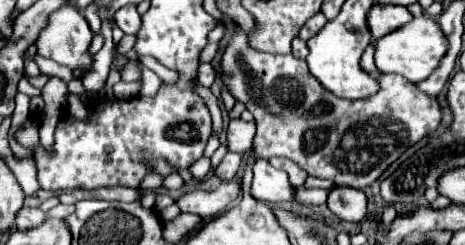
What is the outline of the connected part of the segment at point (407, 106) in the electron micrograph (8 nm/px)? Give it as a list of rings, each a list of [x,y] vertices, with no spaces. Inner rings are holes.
[[[238,31],[238,33],[232,37],[230,45],[226,47],[226,51],[224,51],[224,55],[222,55],[222,71],[224,71],[224,85],[232,91],[232,95],[234,95],[238,101],[242,101],[242,103],[246,105],[246,109],[254,115],[254,121],[256,121],[254,147],[252,147],[248,153],[244,153],[244,161],[242,161],[242,165],[246,163],[246,159],[248,159],[250,153],[254,153],[256,159],[286,157],[286,159],[294,161],[296,165],[300,165],[300,169],[304,169],[308,175],[312,175],[312,177],[316,177],[316,179],[328,179],[328,181],[332,181],[334,185],[340,185],[340,187],[366,189],[366,187],[370,187],[370,185],[372,185],[372,183],[374,183],[374,181],[376,181],[376,179],[378,179],[378,177],[380,177],[380,175],[390,167],[390,163],[394,163],[394,161],[396,161],[396,159],[398,159],[398,157],[400,157],[408,147],[412,147],[412,145],[418,143],[420,139],[428,137],[430,133],[438,131],[438,125],[442,123],[442,109],[438,107],[436,97],[428,97],[426,93],[422,93],[422,91],[418,89],[416,83],[408,81],[406,77],[396,77],[396,75],[378,75],[376,81],[380,81],[380,89],[378,89],[378,93],[374,93],[372,97],[358,99],[358,101],[340,99],[340,97],[332,95],[330,91],[326,91],[326,89],[324,89],[324,87],[322,87],[322,85],[320,85],[320,83],[310,75],[306,61],[300,61],[300,59],[296,59],[296,57],[292,57],[292,55],[270,55],[270,53],[258,53],[258,51],[254,51],[254,49],[248,47],[244,31]]]

